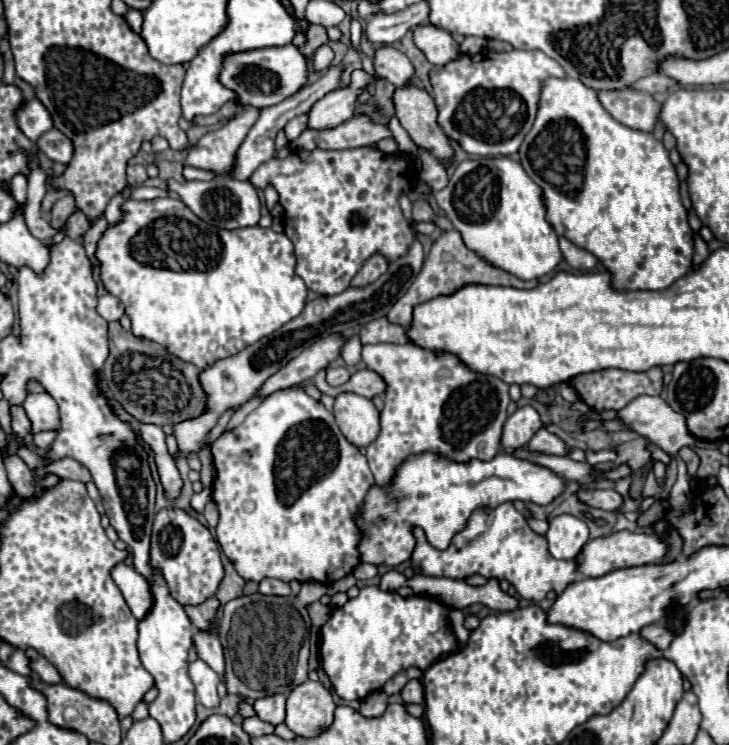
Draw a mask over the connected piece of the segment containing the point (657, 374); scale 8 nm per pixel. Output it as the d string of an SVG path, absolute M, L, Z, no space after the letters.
M659 367L643 371L643 373L631 373L623 369L603 369L599 373L585 373L579 377L571 379L571 385L577 389L579 397L595 411L605 411L605 409L621 409L627 405L627 401L635 399L637 395L659 395L663 389L663 373Z

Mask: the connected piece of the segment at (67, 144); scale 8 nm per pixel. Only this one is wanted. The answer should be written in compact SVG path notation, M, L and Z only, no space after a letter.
M51 129L51 133L45 133L43 137L39 137L39 141L35 143L39 153L47 155L49 159L67 165L75 153L73 141L67 139L59 129Z

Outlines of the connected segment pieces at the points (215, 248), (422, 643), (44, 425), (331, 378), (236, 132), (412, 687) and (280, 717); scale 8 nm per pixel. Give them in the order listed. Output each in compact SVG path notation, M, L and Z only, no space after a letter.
M163 197L163 199L151 199L151 201L133 201L127 199L123 203L123 221L111 229L105 231L105 235L99 241L97 247L97 259L101 261L101 279L105 289L119 297L125 305L125 313L131 319L131 331L135 337L143 337L149 341L155 341L159 345L163 345L169 353L173 353L175 357L193 363L199 369L207 369L213 363L217 363L219 359L231 357L241 353L245 347L257 343L259 339L275 333L277 329L281 329L287 321L295 319L307 301L307 287L303 283L301 277L295 275L295 255L293 255L293 245L289 241L289 237L285 233L275 233L273 229L263 229L259 225L255 227L247 227L247 229L233 229L233 231L225 231L225 229L215 229L213 225L207 225L205 221L199 221L199 217L195 217L191 213L191 209L187 209L187 205L183 205L183 201L179 199L171 199L171 197Z
M363 587L355 599L349 599L343 607L333 609L329 621L321 627L321 665L341 699L361 701L369 693L383 689L383 685L397 673L409 667L419 667L421 671L425 671L437 659L453 653L457 649L457 637L449 623L449 607L435 599L421 595L401 597L397 591Z
M29 393L23 407L27 407L27 417L31 419L33 433L43 429L59 429L57 403L47 393Z
M335 367L335 369L327 369L327 383L331 387L339 387L339 385L345 385L349 381L351 373L347 367Z
M245 105L233 119L223 123L217 131L211 131L199 139L195 147L189 149L185 163L199 169L209 169L215 173L225 173L233 167L235 149L245 139L247 131L259 117L259 109Z
M415 679L415 681L409 681L403 691L401 691L401 697L403 701L409 705L409 703L417 703L417 705L423 705L425 699L423 699L423 685Z
M279 693L279 695L269 695L263 699L257 699L253 707L255 707L259 719L279 725L285 721L285 703L287 703L287 697L283 693Z

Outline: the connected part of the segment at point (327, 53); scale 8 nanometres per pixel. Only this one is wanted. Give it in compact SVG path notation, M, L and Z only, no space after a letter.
M325 43L315 51L313 59L315 59L315 69L327 69L331 65L331 61L333 61L333 49Z

